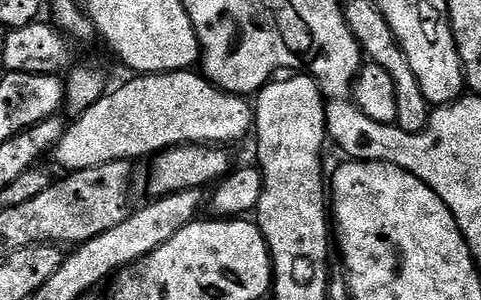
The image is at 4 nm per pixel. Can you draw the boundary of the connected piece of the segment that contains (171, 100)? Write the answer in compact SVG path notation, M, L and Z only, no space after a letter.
M190 69L187 71L168 71L162 75L137 75L136 77L129 77L122 87L117 87L110 90L99 101L95 101L95 105L91 105L82 115L76 116L66 126L63 137L57 142L56 147L52 148L51 159L54 159L59 166L62 167L62 172L68 173L70 171L82 171L83 169L91 169L95 165L107 165L107 161L123 161L128 159L130 161L138 161L144 155L148 157L156 156L158 153L168 151L170 147L183 147L190 143L199 143L202 145L229 145L225 143L237 143L245 134L252 132L255 127L255 111L251 106L248 98L233 95L229 91L223 91L220 87L216 87L205 78L204 74L198 73L196 70Z

